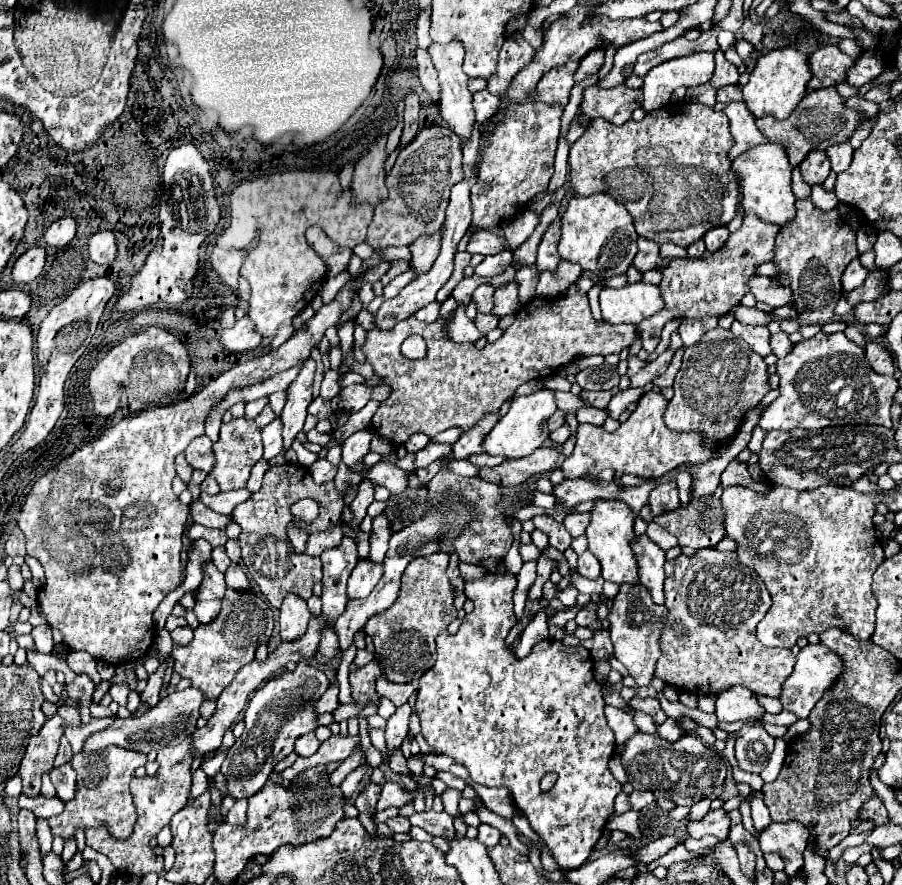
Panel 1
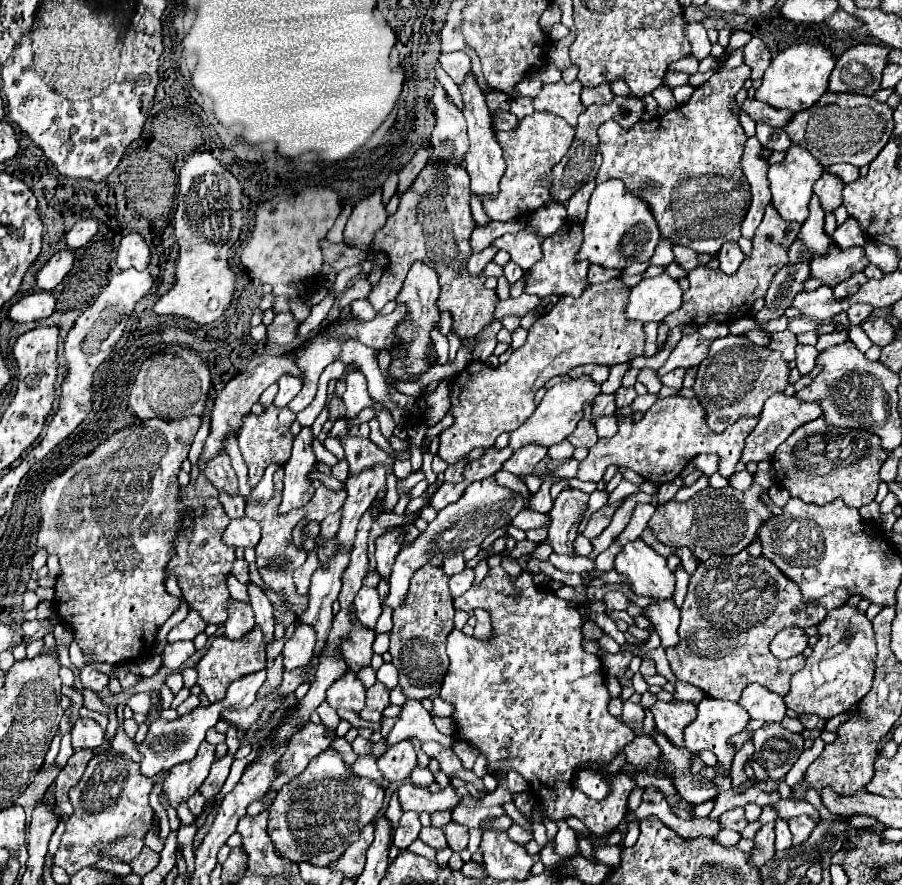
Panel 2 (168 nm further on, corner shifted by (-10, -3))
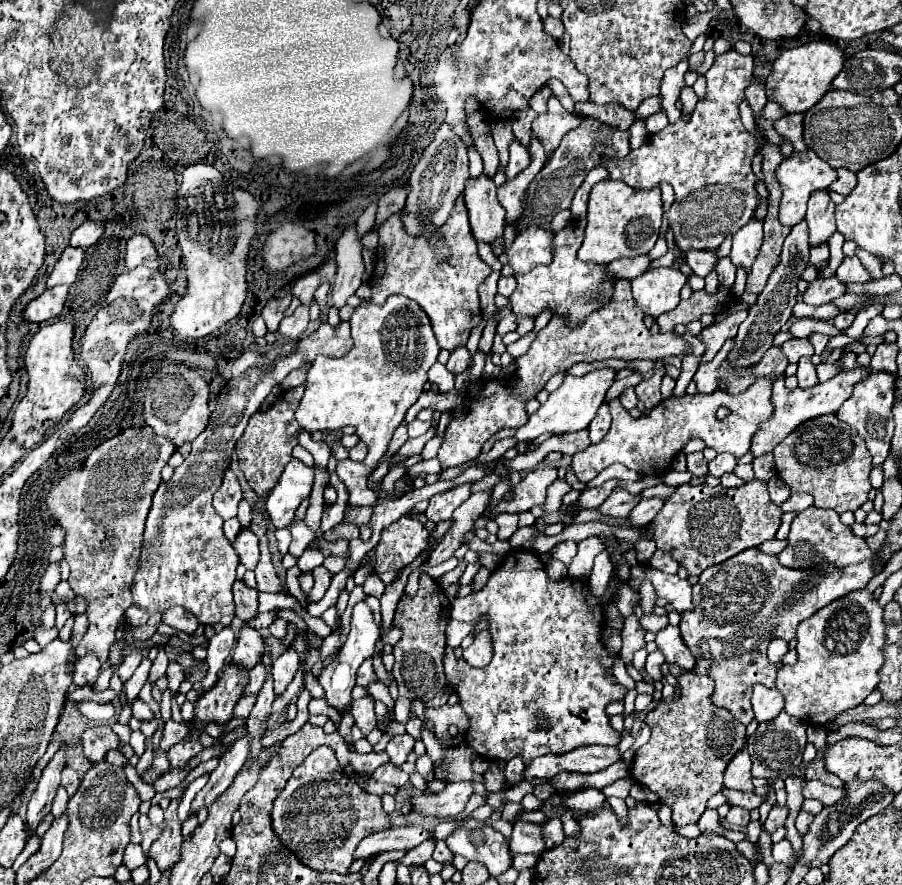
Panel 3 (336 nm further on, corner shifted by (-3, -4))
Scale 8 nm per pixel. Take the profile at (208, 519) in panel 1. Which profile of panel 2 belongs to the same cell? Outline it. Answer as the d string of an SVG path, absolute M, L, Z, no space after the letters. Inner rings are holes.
M248 517L232 519L226 529L226 543L234 547L256 547L260 541L260 525Z

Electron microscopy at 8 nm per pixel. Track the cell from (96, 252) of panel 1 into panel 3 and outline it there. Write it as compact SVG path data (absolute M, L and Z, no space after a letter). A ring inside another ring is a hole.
M135 234L127 240L125 266L127 268L137 268L141 264L147 266L147 268L157 268L159 258L157 258L157 250L151 244L151 240L145 234Z

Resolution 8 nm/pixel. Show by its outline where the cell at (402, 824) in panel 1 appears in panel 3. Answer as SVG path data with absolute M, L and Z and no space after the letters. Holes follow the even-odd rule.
M437 840L435 850L433 850L433 860L441 862L441 864L447 864L447 862L451 862L451 860L453 860L453 854L451 854L451 850L447 850L445 840Z

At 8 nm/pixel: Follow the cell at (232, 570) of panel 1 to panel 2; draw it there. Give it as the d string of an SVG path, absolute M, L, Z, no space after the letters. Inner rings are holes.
M252 583L248 585L248 593L250 593L250 605L252 605L252 611L256 615L256 623L260 625L262 633L264 633L264 645L272 645L274 643L274 625L276 625L276 619L274 619L274 609L272 609L272 603L268 601L268 597Z

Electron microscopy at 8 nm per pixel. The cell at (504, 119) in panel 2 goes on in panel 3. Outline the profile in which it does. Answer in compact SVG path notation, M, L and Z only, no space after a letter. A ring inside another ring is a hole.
M515 138L515 140L509 144L509 162L507 162L507 168L505 168L507 178L517 176L527 164L529 164L529 152L527 152L527 148Z

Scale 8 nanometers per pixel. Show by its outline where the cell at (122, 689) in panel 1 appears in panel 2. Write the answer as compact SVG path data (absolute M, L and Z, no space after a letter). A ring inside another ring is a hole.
M138 693L138 695L132 695L128 699L128 707L134 711L134 713L142 713L142 715L148 715L150 707L152 707L152 697L148 693Z

